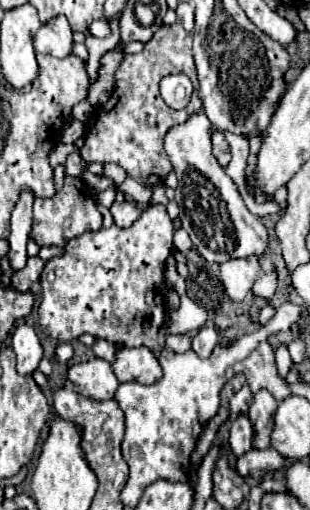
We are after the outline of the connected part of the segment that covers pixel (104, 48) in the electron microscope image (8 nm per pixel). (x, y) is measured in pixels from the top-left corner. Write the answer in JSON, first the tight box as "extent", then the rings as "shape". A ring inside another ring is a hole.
{"extent":[85,17,119,81],"shape":[[[115,17],[111,21],[111,35],[105,37],[105,39],[97,39],[93,37],[91,33],[85,33],[85,45],[87,45],[87,51],[89,51],[89,59],[87,59],[87,73],[89,73],[89,81],[95,81],[97,79],[97,69],[99,69],[99,59],[111,51],[115,47],[115,43],[119,41],[119,25],[117,25],[117,19]]]}

